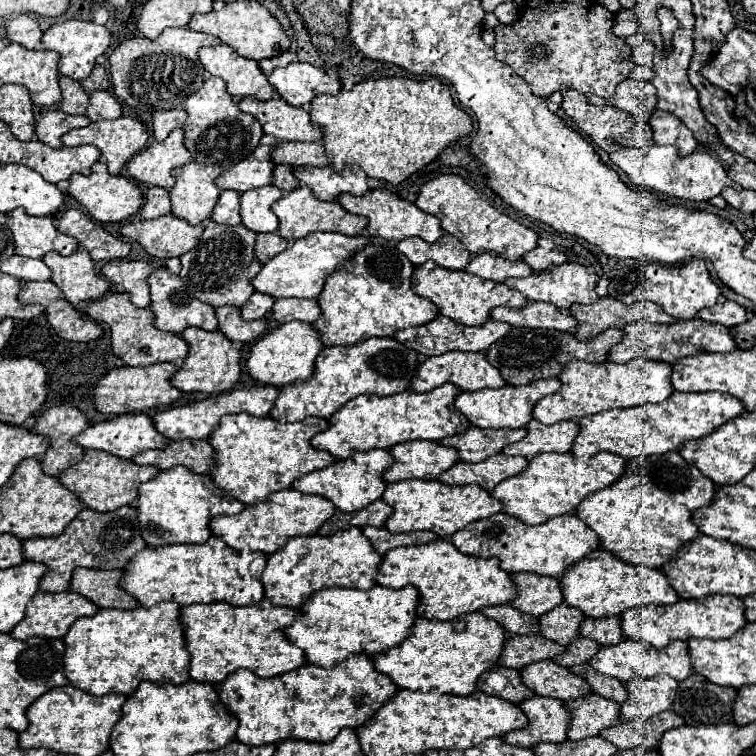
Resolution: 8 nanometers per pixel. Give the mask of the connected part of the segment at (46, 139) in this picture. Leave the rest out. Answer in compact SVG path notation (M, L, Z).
M45 110L37 114L37 122L35 122L35 134L37 140L51 146L51 148L59 148L61 144L61 136L73 128L83 128L89 126L91 120L87 116L69 116L63 110Z

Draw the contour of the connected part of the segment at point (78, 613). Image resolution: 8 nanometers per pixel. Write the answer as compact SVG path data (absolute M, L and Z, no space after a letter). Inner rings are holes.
M71 590L57 594L37 592L33 602L25 608L25 618L11 630L11 636L17 640L27 640L31 636L63 638L77 618L95 612L97 606L93 602Z

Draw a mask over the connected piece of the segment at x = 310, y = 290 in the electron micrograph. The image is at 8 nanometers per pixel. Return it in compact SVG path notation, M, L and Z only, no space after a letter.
M313 232L301 240L295 240L287 250L271 258L261 266L259 274L253 278L253 288L257 292L269 294L273 298L317 298L323 290L325 278L337 270L339 264L349 260L359 248L367 246L369 240L363 236L343 236L329 232Z

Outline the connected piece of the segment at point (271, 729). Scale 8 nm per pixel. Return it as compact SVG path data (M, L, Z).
M351 654L331 668L303 664L297 670L273 678L259 678L249 670L235 670L225 682L215 684L215 690L229 714L239 720L235 738L243 744L261 746L277 744L285 738L329 742L341 728L365 724L399 688L391 678L373 668L369 656Z

